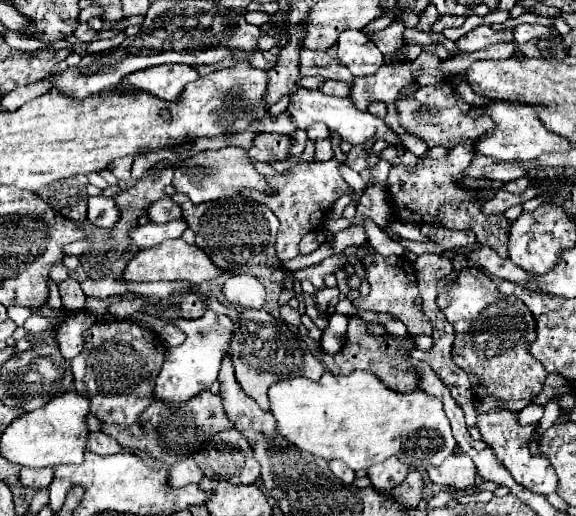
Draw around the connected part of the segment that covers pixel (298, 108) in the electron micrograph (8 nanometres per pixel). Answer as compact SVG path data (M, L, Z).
M300 87L298 93L292 95L288 111L292 113L294 123L296 123L298 129L308 129L312 123L324 123L324 125L328 125L330 133L338 133L342 137L342 141L358 145L360 149L364 149L366 141L370 141L370 139L382 139L390 147L396 147L396 149L402 147L400 137L382 119L378 119L376 115L372 115L368 111L360 111L352 103L350 97L330 97L330 95L324 95L318 89L304 89L304 87Z

